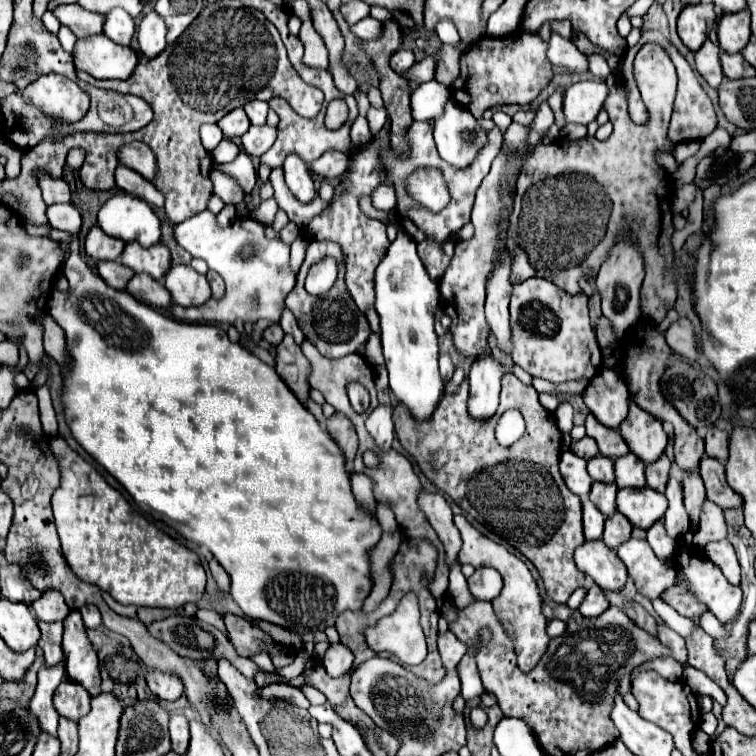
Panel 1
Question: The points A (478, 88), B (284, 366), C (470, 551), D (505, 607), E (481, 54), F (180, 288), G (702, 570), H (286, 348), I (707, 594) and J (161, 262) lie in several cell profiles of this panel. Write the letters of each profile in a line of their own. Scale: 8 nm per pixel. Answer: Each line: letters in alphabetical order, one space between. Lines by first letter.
A E
B H
C D
F
G I
J

